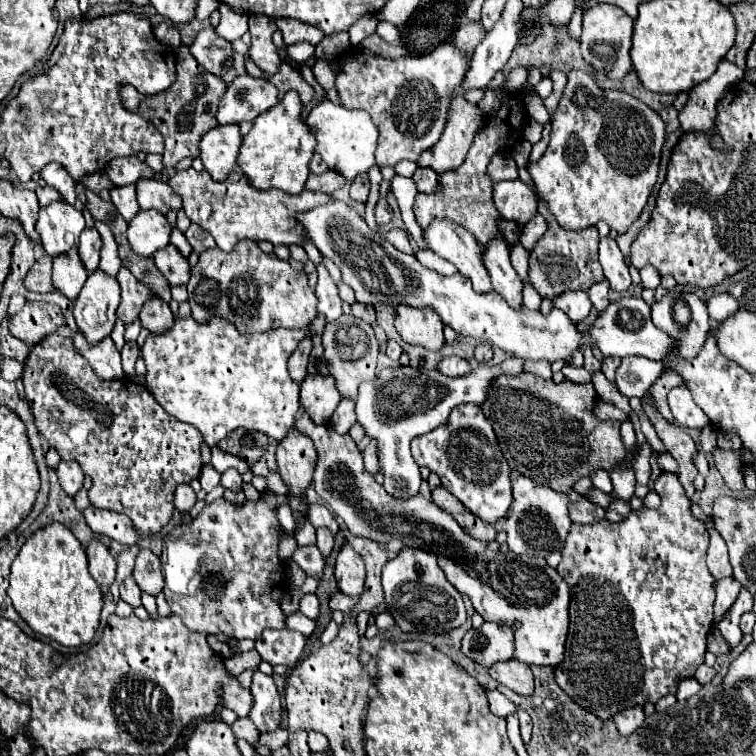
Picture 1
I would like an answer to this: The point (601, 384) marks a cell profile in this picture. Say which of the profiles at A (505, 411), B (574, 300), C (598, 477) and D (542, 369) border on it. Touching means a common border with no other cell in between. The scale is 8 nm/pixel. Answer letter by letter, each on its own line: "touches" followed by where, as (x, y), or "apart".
A: touches (594, 388)
B: apart
C: apart
D: apart

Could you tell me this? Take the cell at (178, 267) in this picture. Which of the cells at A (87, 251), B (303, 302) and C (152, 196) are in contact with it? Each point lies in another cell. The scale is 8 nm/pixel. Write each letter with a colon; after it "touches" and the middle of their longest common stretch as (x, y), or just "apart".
A: apart
B: touches (189, 277)
C: apart

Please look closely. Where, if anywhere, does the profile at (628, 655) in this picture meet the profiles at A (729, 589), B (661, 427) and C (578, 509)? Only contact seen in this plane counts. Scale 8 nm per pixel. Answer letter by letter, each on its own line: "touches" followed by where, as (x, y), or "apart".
A: touches (714, 596)
B: touches (683, 486)
C: touches (590, 522)

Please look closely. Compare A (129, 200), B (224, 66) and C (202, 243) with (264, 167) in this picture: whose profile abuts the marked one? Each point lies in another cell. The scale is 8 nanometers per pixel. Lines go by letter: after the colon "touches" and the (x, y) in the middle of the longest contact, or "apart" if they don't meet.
A: apart
B: apart
C: apart

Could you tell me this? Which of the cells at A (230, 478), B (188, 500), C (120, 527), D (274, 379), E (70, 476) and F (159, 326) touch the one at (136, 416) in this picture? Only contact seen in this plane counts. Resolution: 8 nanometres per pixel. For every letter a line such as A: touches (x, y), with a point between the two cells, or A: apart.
A: apart
B: touches (174, 490)
C: touches (123, 514)
D: touches (171, 414)
E: touches (77, 462)
F: apart

